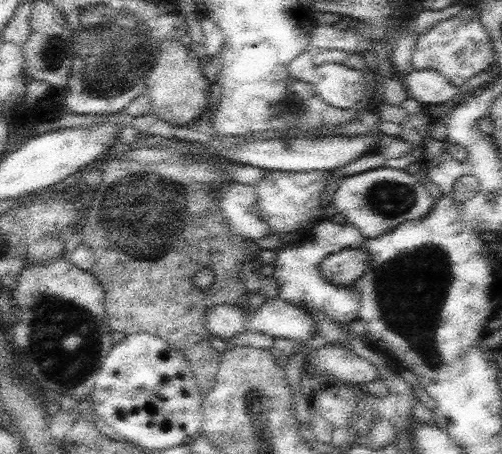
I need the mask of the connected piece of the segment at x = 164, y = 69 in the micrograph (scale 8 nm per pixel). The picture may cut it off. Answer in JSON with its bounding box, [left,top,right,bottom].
[146,39,210,127]

